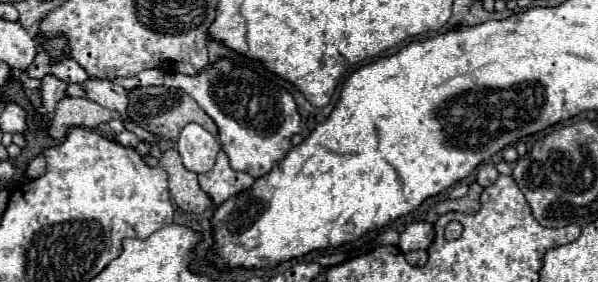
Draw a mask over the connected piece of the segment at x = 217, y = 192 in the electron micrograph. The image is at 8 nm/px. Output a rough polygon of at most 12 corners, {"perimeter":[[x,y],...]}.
{"perimeter":[[225,152],[209,172],[199,186],[215,206],[247,190],[253,176],[235,172]]}

